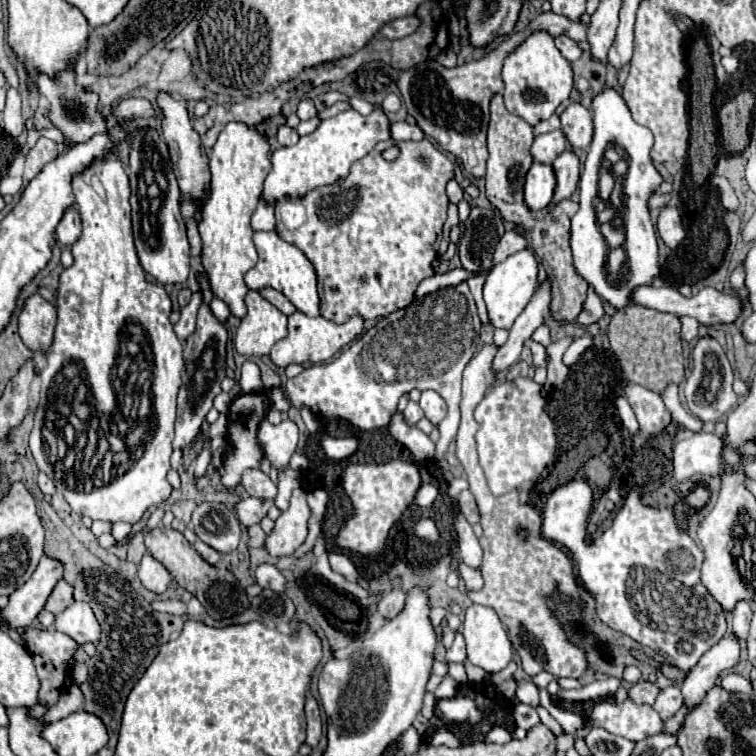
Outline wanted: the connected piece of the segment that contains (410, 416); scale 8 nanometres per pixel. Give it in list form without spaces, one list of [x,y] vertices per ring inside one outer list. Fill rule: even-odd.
[[[409,400],[409,404],[407,404],[407,408],[403,410],[403,414],[405,414],[405,418],[407,418],[411,424],[415,424],[417,420],[423,418],[423,410],[419,408],[417,402],[411,402],[411,400]]]

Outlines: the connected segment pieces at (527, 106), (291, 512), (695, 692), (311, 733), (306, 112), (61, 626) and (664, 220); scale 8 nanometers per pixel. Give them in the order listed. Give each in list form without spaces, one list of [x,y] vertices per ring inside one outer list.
[[[547,32],[531,34],[515,52],[505,58],[503,64],[503,82],[505,82],[505,106],[509,112],[521,116],[527,124],[535,126],[541,120],[547,120],[559,104],[569,100],[573,88],[573,70],[571,64],[561,56],[553,38]]]
[[[301,488],[293,490],[289,510],[285,510],[275,520],[275,526],[273,526],[271,534],[267,534],[263,548],[273,558],[291,556],[295,552],[295,548],[299,548],[303,544],[303,540],[307,538],[309,514],[311,514],[311,510],[307,506],[305,492]]]
[[[735,634],[725,636],[697,662],[693,670],[689,670],[687,678],[683,680],[681,694],[683,694],[685,706],[689,710],[697,708],[703,702],[705,694],[715,686],[719,672],[735,666],[737,660],[739,660],[739,642]]]
[[[309,696],[305,702],[305,714],[307,714],[307,740],[305,740],[305,744],[315,748],[321,738],[321,712],[319,712],[319,704],[315,702],[313,696]]]
[[[301,100],[299,106],[297,106],[297,116],[299,116],[301,120],[315,118],[315,116],[317,116],[317,110],[315,110],[313,102],[311,102],[311,100]]]
[[[73,602],[69,608],[55,616],[55,630],[71,636],[79,646],[93,642],[97,644],[101,628],[87,602]]]
[[[673,206],[661,208],[661,214],[657,218],[657,230],[659,230],[659,236],[663,238],[663,242],[673,250],[677,246],[681,246],[681,242],[685,240],[685,230],[683,230],[679,212]]]

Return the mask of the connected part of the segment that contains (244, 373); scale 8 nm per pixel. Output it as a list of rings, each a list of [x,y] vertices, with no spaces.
[[[245,362],[241,368],[241,378],[239,384],[243,388],[243,392],[253,392],[257,388],[261,388],[261,376],[259,376],[259,366],[255,362]]]

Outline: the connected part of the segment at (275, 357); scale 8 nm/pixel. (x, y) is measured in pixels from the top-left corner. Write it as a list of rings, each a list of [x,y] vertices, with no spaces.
[[[293,312],[289,316],[289,334],[273,346],[271,360],[283,368],[289,364],[303,364],[303,366],[321,364],[321,362],[327,362],[331,356],[335,356],[343,346],[347,346],[349,342],[359,338],[361,332],[363,332],[361,316],[353,316],[343,324],[333,324],[331,320],[325,320],[323,316],[309,318],[303,312]]]

